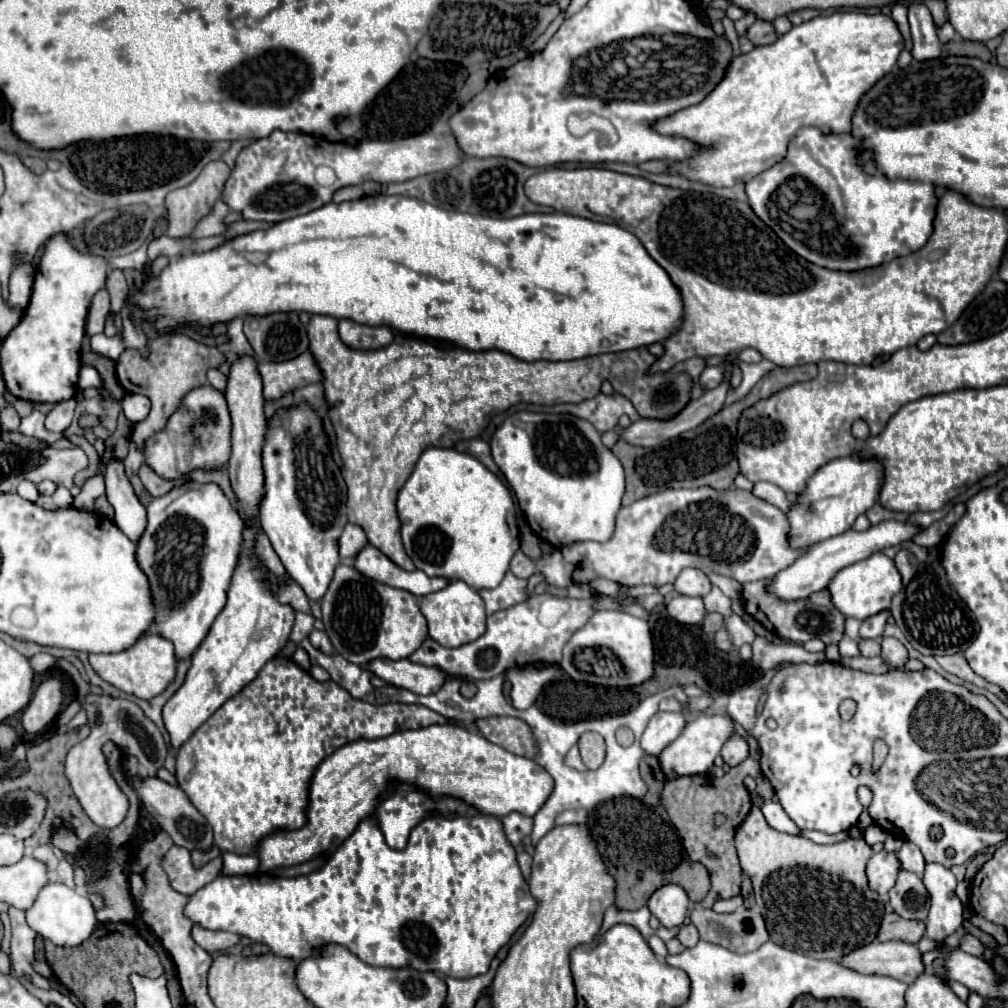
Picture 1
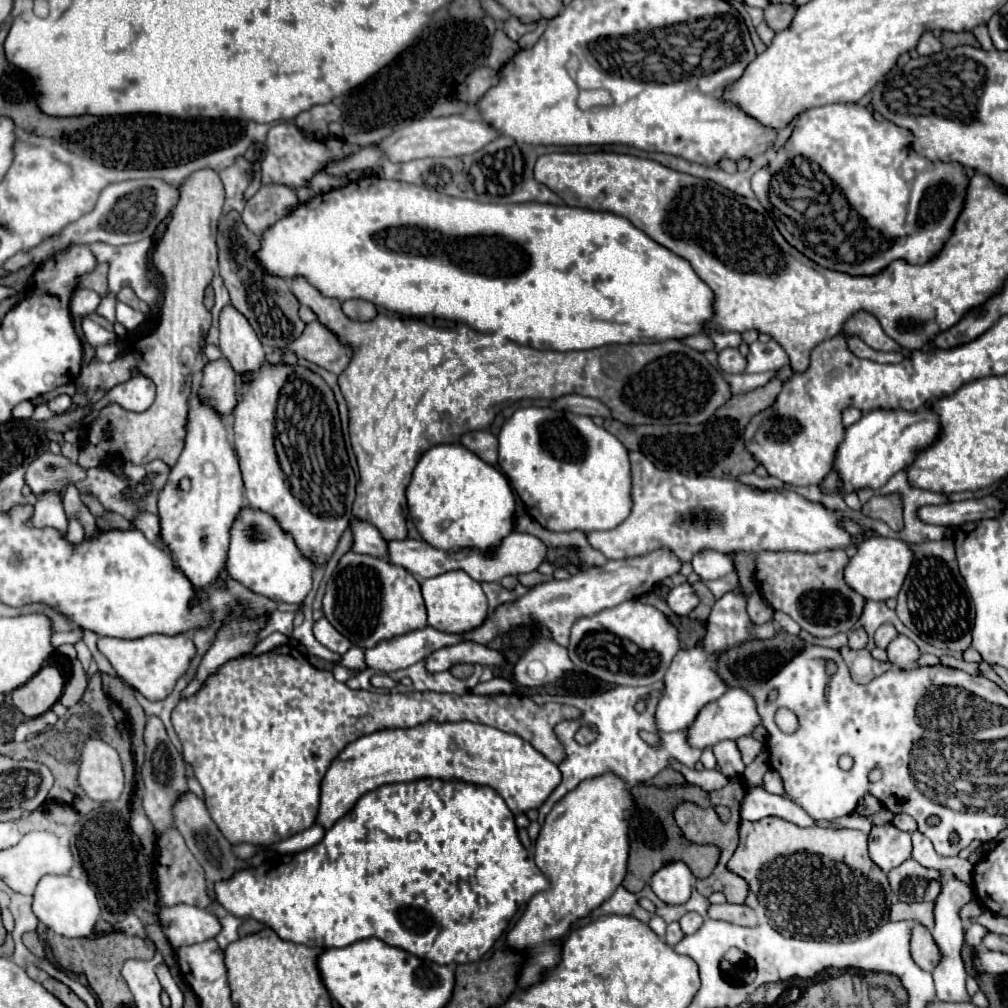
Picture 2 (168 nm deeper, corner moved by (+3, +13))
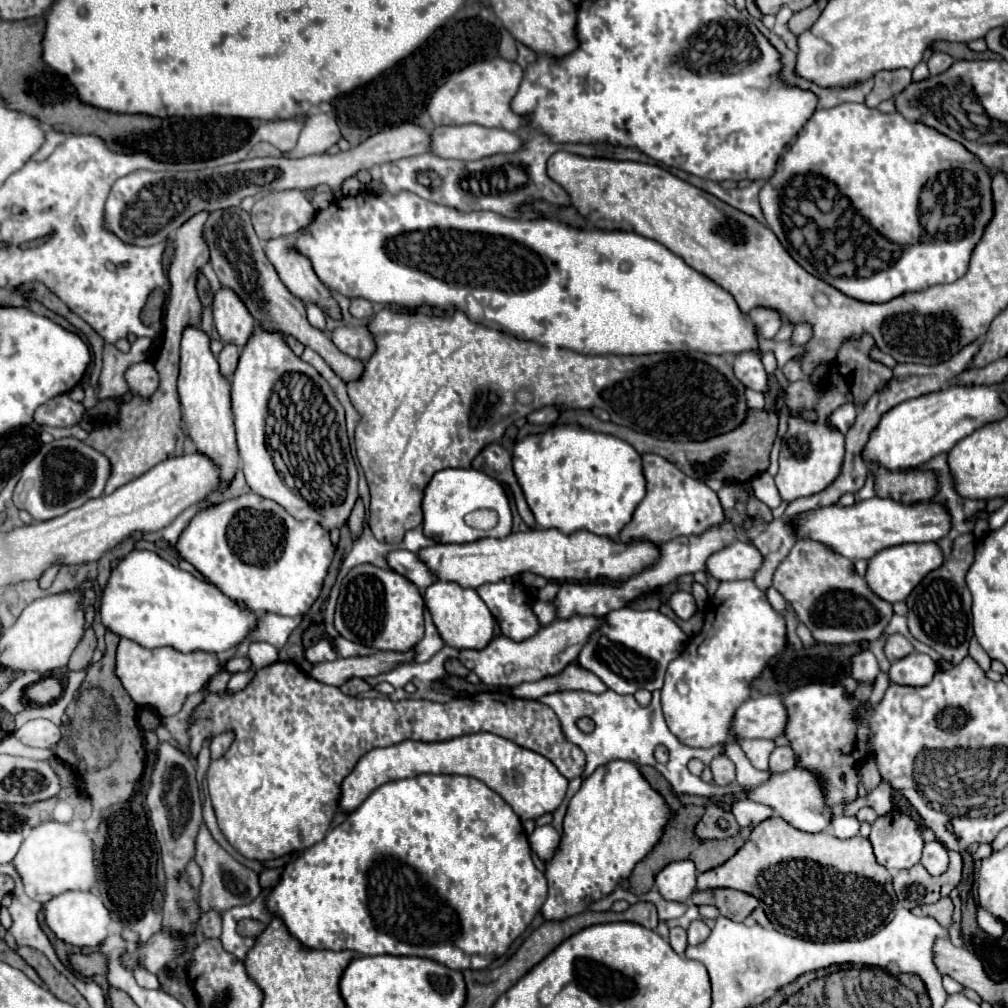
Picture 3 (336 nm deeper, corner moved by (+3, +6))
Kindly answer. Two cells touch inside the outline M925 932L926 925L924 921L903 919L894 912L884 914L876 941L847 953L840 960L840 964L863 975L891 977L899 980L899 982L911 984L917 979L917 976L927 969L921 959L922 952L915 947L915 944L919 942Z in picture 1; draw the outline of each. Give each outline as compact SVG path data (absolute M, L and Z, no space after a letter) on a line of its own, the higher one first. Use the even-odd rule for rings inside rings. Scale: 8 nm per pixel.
M887 913L882 917L876 942L903 941L916 944L926 932L924 921L903 919L896 913Z
M896 940L872 941L844 955L840 964L863 975L891 977L911 984L927 969L921 955L915 944Z

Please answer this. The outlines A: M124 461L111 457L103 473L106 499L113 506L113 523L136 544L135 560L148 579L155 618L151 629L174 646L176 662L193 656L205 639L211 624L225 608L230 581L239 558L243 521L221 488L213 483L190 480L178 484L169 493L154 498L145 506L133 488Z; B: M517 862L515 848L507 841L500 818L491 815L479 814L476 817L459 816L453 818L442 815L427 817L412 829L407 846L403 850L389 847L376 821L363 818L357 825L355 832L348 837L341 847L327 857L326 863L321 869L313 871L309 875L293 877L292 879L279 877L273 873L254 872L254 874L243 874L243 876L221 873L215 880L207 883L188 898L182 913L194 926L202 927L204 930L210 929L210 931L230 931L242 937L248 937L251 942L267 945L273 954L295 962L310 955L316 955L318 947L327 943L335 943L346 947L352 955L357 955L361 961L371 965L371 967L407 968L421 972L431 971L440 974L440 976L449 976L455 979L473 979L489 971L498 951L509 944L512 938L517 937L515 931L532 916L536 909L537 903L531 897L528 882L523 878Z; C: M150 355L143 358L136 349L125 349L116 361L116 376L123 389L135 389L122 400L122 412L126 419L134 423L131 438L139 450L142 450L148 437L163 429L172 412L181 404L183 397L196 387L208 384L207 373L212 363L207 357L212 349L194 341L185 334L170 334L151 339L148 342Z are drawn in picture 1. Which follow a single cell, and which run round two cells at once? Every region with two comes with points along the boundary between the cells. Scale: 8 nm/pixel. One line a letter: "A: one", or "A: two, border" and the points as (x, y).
A: two, border (146, 506), (146, 524), (136, 543)
B: one
C: two, border (136, 393), (142, 394), (148, 399), (150, 409), (142, 420), (134, 424)

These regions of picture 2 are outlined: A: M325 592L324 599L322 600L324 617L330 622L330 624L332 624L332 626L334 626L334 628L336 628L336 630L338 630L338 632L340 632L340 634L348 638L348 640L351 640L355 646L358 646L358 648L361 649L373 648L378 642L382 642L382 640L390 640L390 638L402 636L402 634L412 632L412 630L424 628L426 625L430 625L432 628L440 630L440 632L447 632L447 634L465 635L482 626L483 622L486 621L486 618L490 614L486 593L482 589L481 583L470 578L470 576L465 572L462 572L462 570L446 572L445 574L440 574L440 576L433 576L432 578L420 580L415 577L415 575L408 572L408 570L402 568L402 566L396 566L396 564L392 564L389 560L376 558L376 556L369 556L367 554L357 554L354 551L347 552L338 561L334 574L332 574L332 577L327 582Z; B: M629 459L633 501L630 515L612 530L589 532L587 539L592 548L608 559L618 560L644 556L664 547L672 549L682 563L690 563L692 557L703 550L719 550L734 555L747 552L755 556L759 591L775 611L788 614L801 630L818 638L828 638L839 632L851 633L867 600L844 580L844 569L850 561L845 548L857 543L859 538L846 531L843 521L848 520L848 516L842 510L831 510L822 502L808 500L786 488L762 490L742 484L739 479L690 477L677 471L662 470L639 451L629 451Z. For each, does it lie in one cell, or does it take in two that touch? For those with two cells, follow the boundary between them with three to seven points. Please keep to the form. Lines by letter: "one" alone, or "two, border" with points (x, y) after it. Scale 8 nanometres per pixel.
A: two, border (420, 580), (420, 593), (426, 609), (427, 624)
B: two, border (844, 550), (839, 548), (815, 552), (787, 549), (776, 551), (763, 550), (754, 555)

